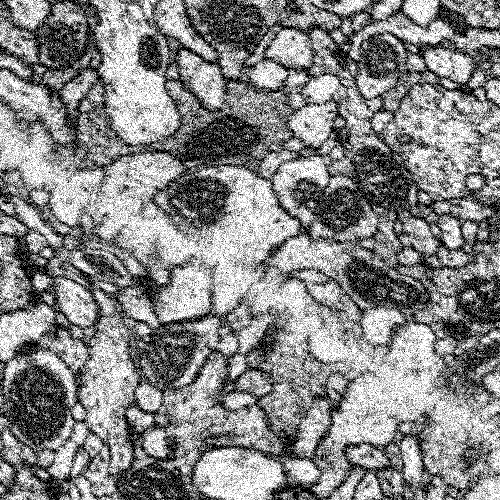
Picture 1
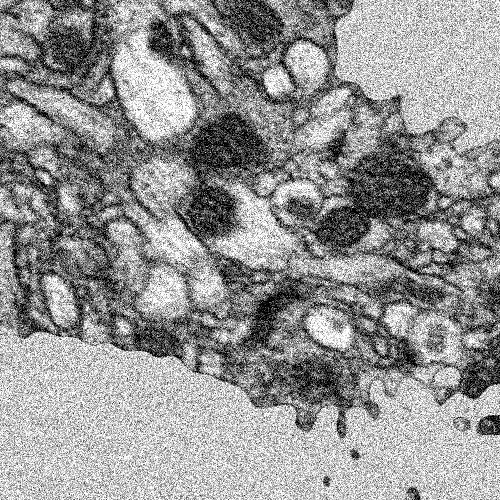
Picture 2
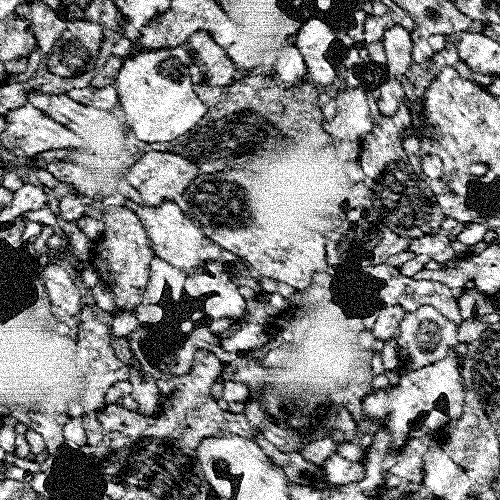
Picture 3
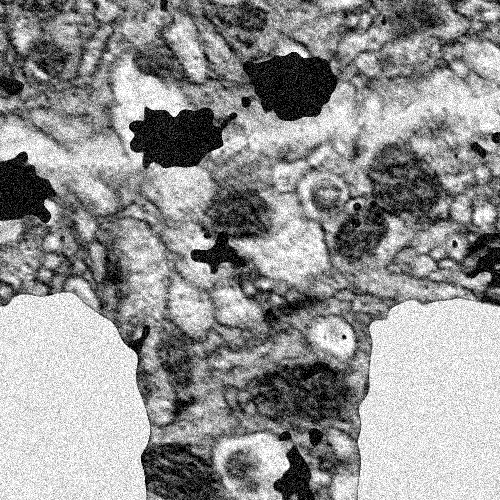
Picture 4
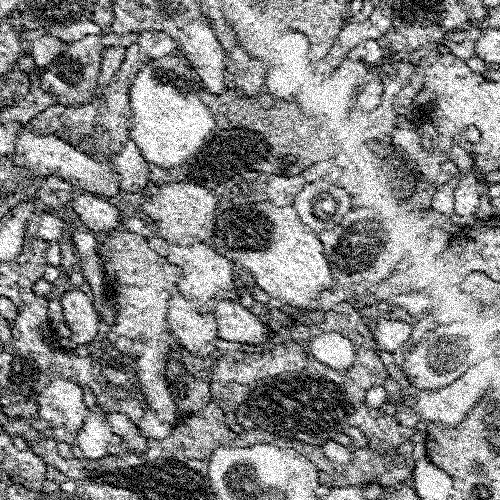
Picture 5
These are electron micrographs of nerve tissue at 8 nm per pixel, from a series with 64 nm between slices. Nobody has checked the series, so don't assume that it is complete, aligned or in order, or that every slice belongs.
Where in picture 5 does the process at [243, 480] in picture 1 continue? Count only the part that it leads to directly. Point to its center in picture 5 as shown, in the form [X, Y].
[283, 472]

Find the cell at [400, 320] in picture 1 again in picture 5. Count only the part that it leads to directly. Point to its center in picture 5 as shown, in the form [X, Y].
[390, 335]

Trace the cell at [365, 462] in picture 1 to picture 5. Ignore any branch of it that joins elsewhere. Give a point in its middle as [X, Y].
[337, 453]

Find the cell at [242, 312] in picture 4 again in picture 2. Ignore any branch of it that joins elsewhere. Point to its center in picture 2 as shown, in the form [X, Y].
[208, 283]

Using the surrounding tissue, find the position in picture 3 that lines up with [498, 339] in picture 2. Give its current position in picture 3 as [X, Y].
[487, 333]

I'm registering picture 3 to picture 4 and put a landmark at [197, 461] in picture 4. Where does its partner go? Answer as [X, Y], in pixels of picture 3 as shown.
[179, 453]

